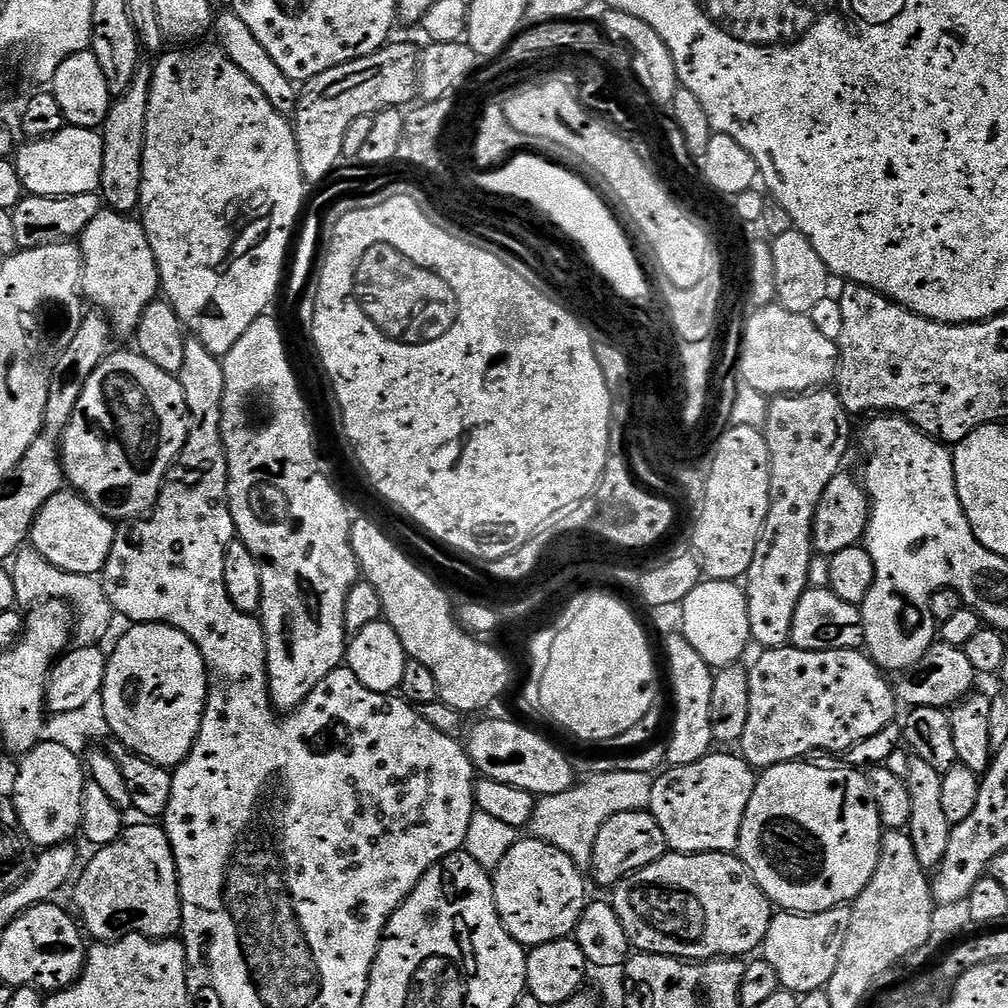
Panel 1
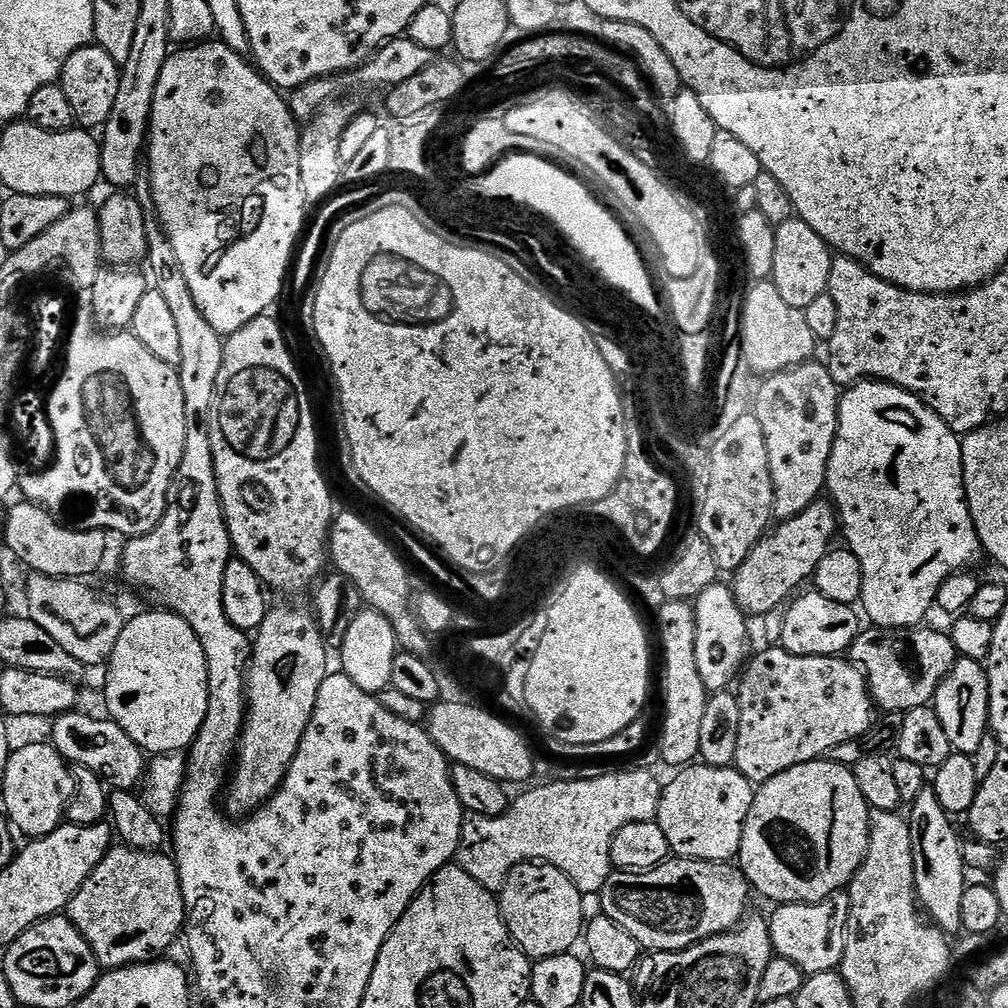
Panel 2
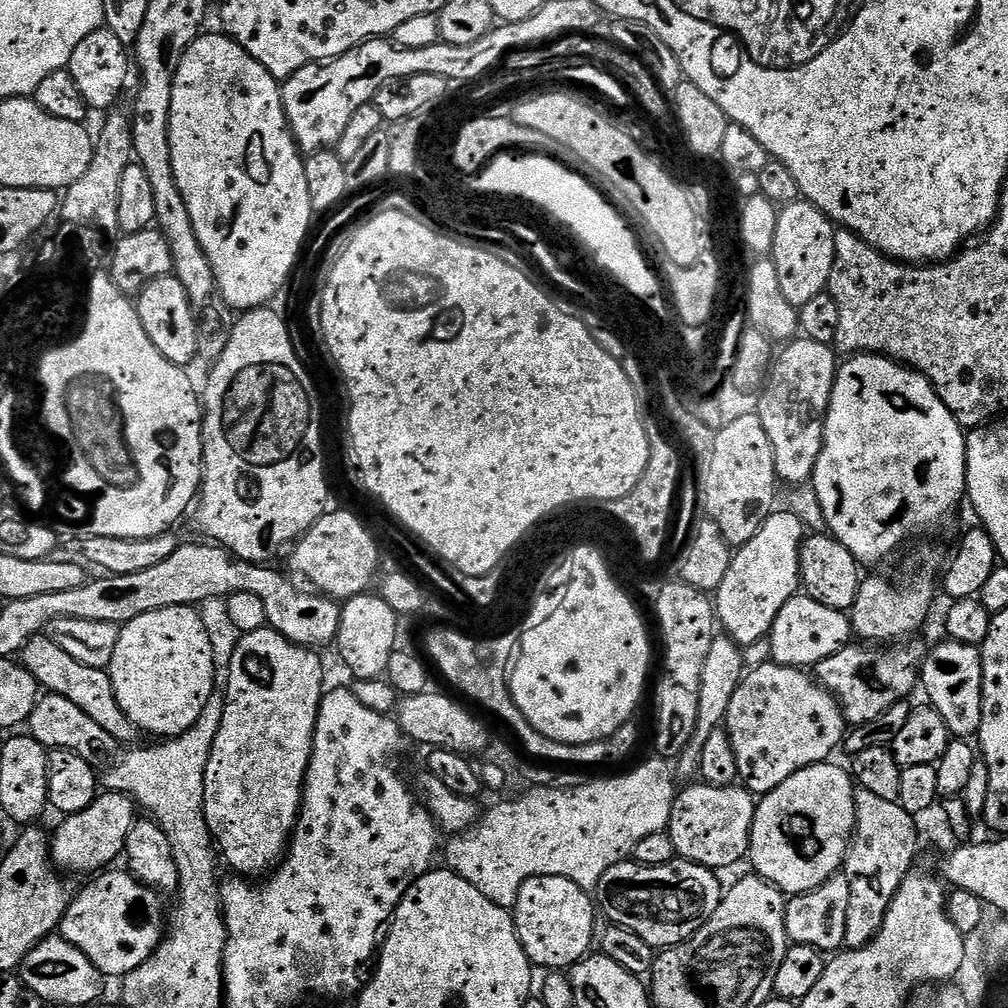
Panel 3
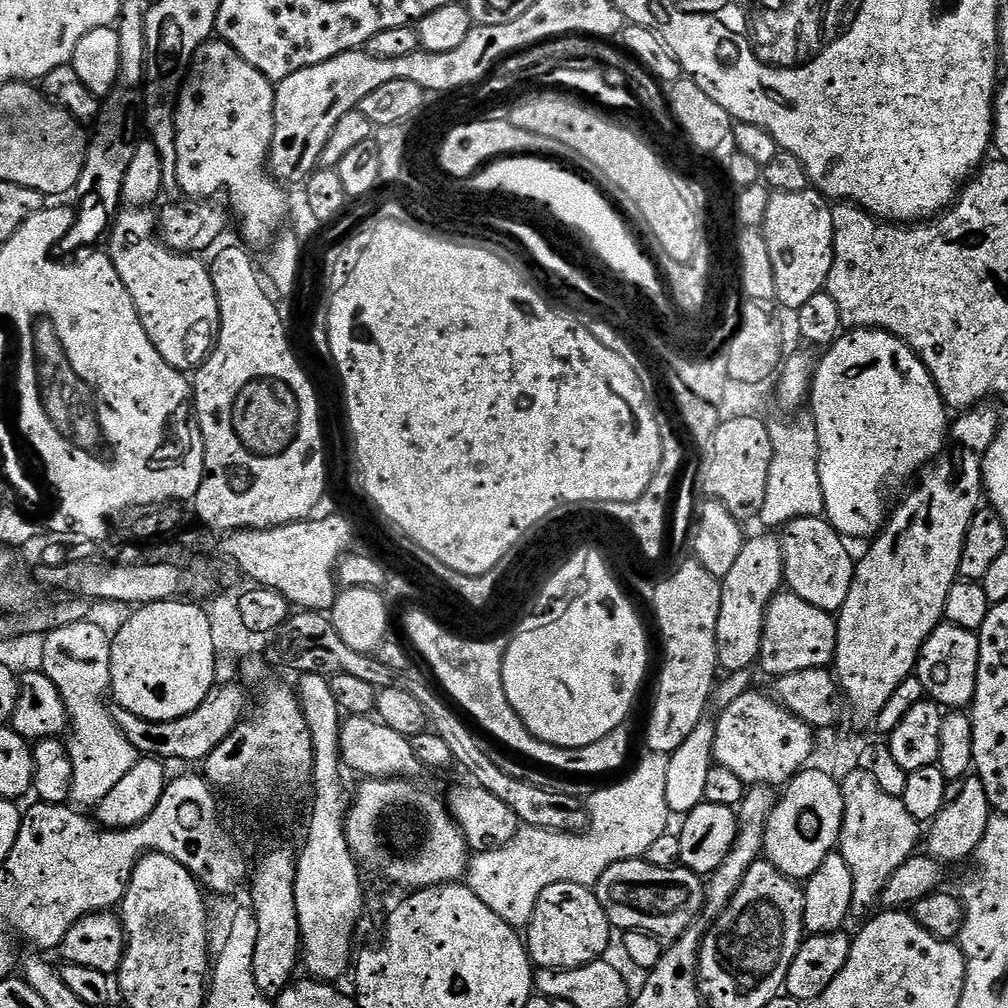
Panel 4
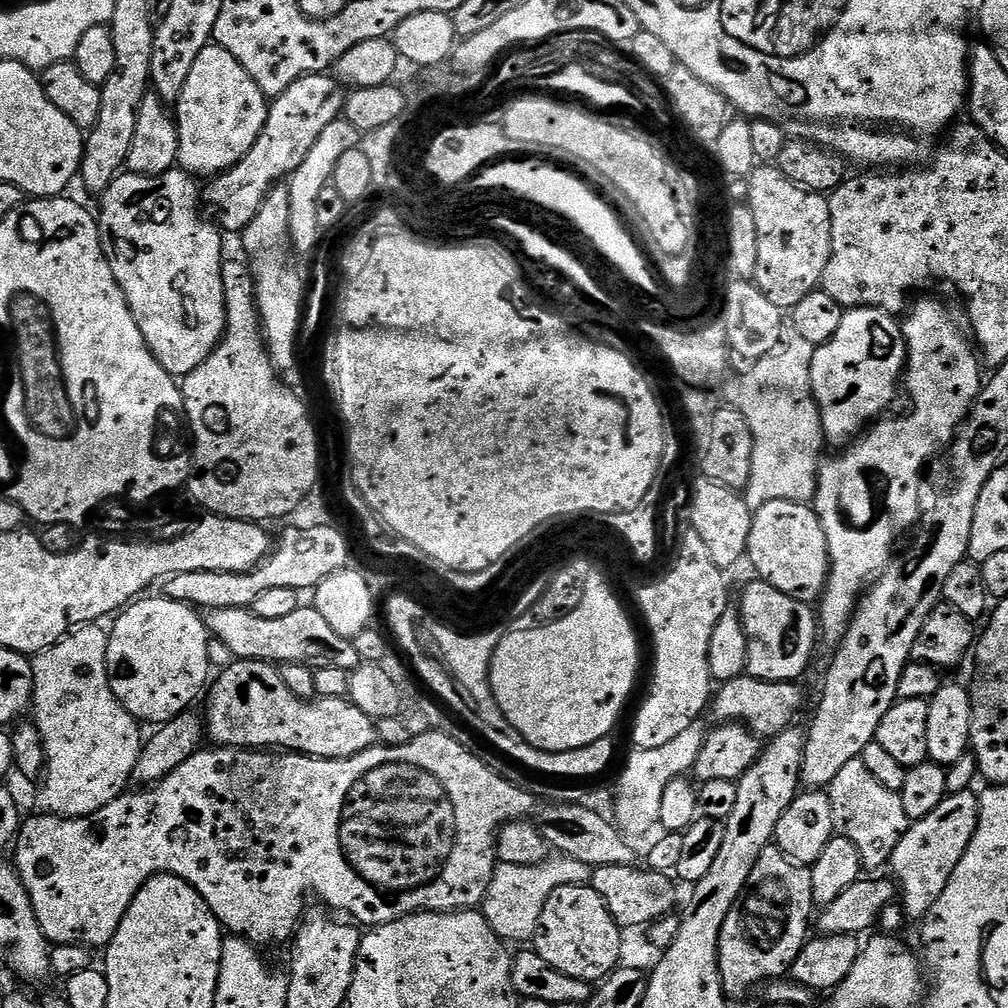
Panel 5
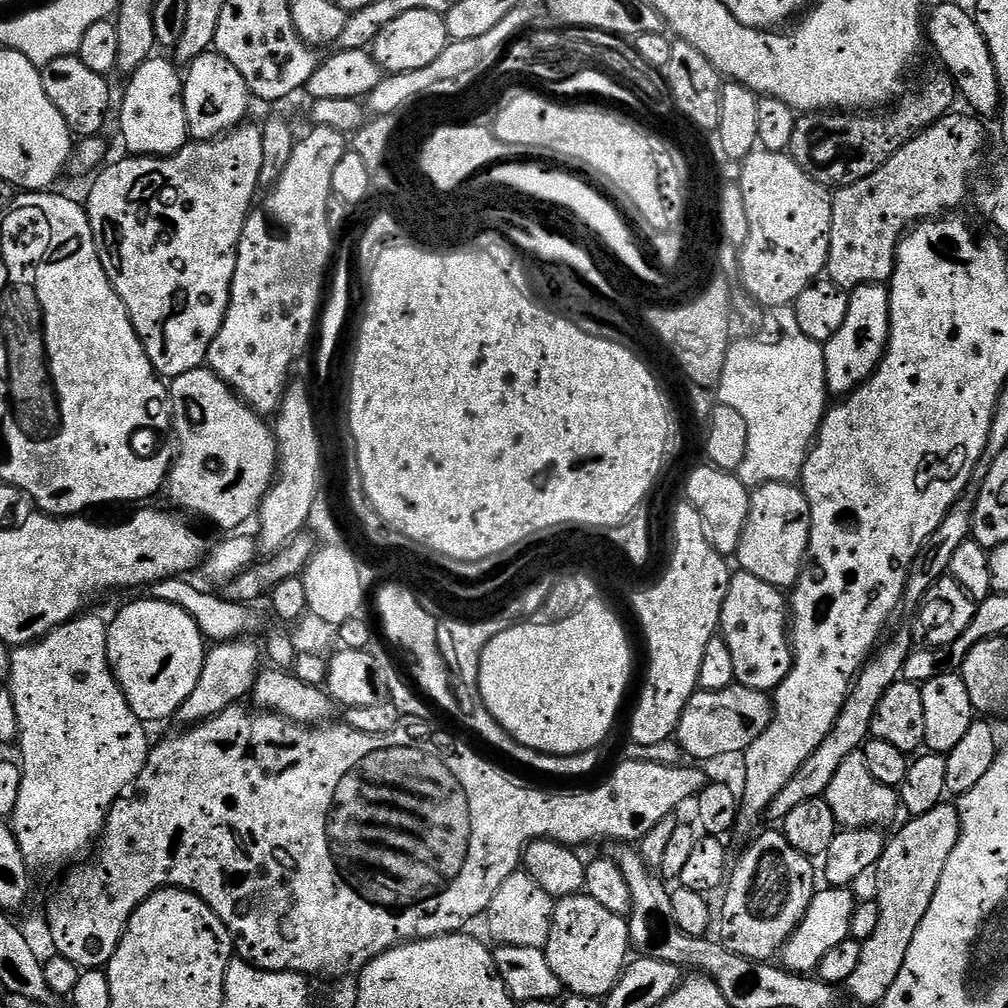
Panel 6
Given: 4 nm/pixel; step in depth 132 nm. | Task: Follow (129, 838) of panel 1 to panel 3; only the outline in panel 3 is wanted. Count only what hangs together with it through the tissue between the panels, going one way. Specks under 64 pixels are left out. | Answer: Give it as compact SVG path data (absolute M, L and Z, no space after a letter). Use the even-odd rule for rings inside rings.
M105 870L89 879L89 884L73 895L58 935L70 946L78 946L104 977L121 978L155 954L166 935L166 916L160 905L161 893L147 888L127 870L112 871L116 870Z

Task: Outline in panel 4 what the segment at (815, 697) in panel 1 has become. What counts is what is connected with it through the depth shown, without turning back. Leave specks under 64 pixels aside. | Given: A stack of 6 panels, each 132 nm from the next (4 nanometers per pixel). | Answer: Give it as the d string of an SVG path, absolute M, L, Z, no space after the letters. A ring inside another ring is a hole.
M753 690L742 694L731 706L717 715L713 761L738 776L746 786L767 784L782 786L805 767L816 738L811 725L781 707L769 695Z

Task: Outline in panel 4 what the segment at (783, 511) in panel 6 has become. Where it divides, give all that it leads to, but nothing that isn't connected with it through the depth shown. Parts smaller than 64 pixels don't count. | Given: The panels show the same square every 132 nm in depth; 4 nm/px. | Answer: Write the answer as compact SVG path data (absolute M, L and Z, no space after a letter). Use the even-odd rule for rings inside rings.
M815 516L794 518L784 525L778 539L787 591L802 598L802 602L810 602L810 606L818 606L818 610L839 613L846 602L846 594L850 594L850 582L856 573L856 560L844 545L847 544L845 537L824 516Z

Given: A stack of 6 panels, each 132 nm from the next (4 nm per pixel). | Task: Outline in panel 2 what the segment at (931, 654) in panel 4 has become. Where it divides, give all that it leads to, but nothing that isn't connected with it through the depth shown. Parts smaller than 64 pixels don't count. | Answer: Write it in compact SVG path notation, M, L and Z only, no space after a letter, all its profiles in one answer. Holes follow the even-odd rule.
M957 659L950 674L938 686L934 707L938 722L946 729L953 752L973 756L982 746L982 738L990 734L988 711L990 710L990 690L988 689L988 669L981 661Z

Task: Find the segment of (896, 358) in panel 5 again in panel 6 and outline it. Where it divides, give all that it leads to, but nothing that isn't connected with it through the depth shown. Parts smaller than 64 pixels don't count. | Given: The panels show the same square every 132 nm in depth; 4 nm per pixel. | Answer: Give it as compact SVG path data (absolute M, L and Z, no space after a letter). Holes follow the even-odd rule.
M860 284L851 289L846 310L846 322L838 329L838 334L824 345L826 362L826 382L829 393L847 394L859 388L880 365L884 350L888 346L888 288L884 284Z

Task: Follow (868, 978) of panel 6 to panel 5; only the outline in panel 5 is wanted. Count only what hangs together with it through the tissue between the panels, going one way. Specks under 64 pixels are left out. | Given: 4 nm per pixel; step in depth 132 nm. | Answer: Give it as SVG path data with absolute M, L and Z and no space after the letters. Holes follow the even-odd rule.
M972 790L959 792L945 796L937 808L930 810L926 818L915 821L900 839L890 861L890 869L898 885L899 899L904 899L902 907L909 921L923 921L934 902L938 902L942 890L946 890L946 882L950 882L950 874L954 874L954 866L962 862L962 854L966 854L966 846L970 846L979 821L979 795Z

